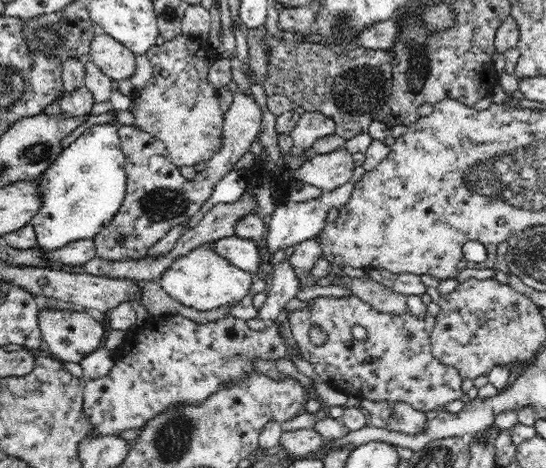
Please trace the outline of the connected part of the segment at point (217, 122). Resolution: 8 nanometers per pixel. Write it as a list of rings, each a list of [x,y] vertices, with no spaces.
[[[180,34],[173,40],[166,41],[162,46],[151,47],[145,55],[153,64],[153,77],[147,86],[132,97],[134,99],[135,125],[143,131],[156,136],[160,140],[162,152],[177,166],[178,169],[198,166],[200,162],[208,160],[222,148],[224,140],[225,113],[220,109],[217,90],[208,82],[208,69],[218,59],[216,52],[208,45],[206,40],[194,40]]]

